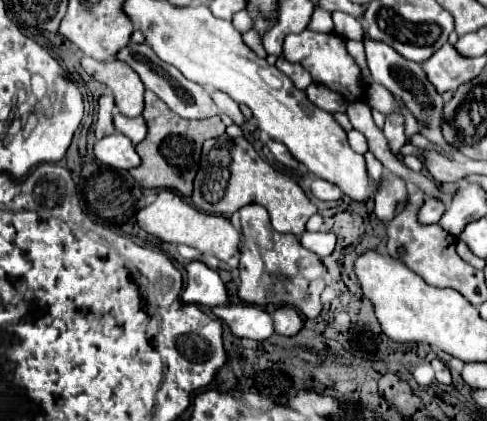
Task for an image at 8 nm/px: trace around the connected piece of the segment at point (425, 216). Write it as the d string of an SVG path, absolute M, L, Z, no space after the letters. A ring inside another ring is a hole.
M429 197L419 211L419 221L425 225L431 225L431 223L437 223L443 213L445 213L445 203L435 197Z

